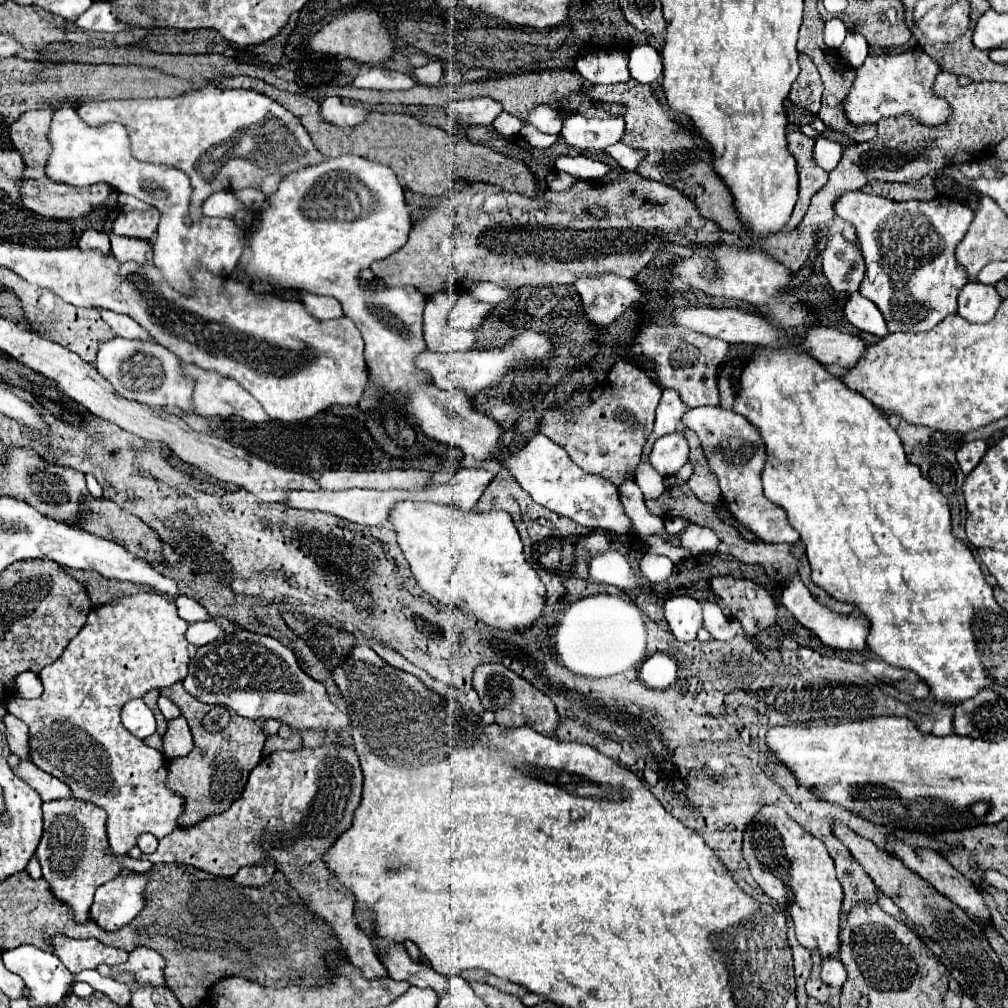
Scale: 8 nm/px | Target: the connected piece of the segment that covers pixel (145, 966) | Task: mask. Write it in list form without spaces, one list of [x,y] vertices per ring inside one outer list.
[[[134,948],[124,964],[112,966],[112,976],[118,976],[122,972],[128,972],[138,988],[168,986],[164,980],[164,958],[150,948]]]

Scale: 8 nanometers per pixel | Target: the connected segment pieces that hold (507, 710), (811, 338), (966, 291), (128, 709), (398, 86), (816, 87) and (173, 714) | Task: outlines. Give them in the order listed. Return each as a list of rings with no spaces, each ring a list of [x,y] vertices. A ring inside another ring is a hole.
[[[486,662],[476,666],[474,670],[474,690],[478,692],[482,704],[486,710],[492,710],[496,714],[496,722],[502,726],[530,726],[540,734],[552,736],[556,726],[558,726],[558,712],[552,700],[536,690],[528,680],[520,678],[512,670],[508,670],[502,664],[496,662]]]
[[[816,326],[808,330],[800,348],[812,352],[812,356],[816,356],[826,366],[838,364],[842,370],[848,370],[862,360],[866,342],[860,336],[852,336],[836,328]]]
[[[968,282],[960,292],[960,316],[974,324],[984,324],[992,320],[1002,298],[994,286]]]
[[[138,698],[138,700],[130,700],[124,708],[122,708],[122,726],[136,738],[144,740],[150,734],[156,732],[156,720],[152,710]]]
[[[382,66],[364,68],[352,82],[356,88],[376,88],[376,90],[408,90],[416,84],[408,74],[388,70]]]
[[[800,54],[798,62],[800,62],[802,70],[800,70],[800,76],[796,78],[796,82],[794,82],[788,98],[796,106],[806,108],[808,112],[816,114],[820,110],[820,96],[822,96],[820,74],[818,74],[814,62],[806,54]]]
[[[164,696],[159,697],[157,705],[167,721],[182,715],[178,706]]]

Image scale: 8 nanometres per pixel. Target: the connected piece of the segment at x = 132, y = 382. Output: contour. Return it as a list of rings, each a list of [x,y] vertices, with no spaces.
[[[122,336],[100,342],[96,370],[128,400],[148,406],[178,406],[184,412],[192,412],[192,382],[184,380],[180,358],[156,342],[128,340]]]

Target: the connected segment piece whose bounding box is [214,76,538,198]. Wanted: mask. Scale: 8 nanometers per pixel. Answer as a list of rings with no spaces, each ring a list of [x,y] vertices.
[[[238,76],[238,78],[224,78],[214,82],[222,88],[246,88],[254,90],[266,96],[272,96],[278,104],[288,108],[296,118],[302,120],[302,126],[308,130],[312,136],[316,148],[324,152],[326,158],[336,158],[342,154],[358,154],[362,158],[370,158],[374,162],[390,166],[400,184],[404,188],[410,188],[412,192],[424,194],[424,196],[440,196],[448,192],[456,182],[484,182],[484,184],[494,184],[504,192],[518,192],[524,196],[538,196],[538,182],[532,176],[532,172],[514,158],[502,156],[486,146],[472,144],[468,140],[456,140],[452,134],[448,134],[442,128],[434,126],[424,126],[418,124],[412,116],[404,114],[378,114],[372,112],[360,128],[332,128],[332,124],[324,124],[320,120],[320,104],[308,96],[300,94],[290,94],[282,92],[258,78],[248,78],[248,76]]]

